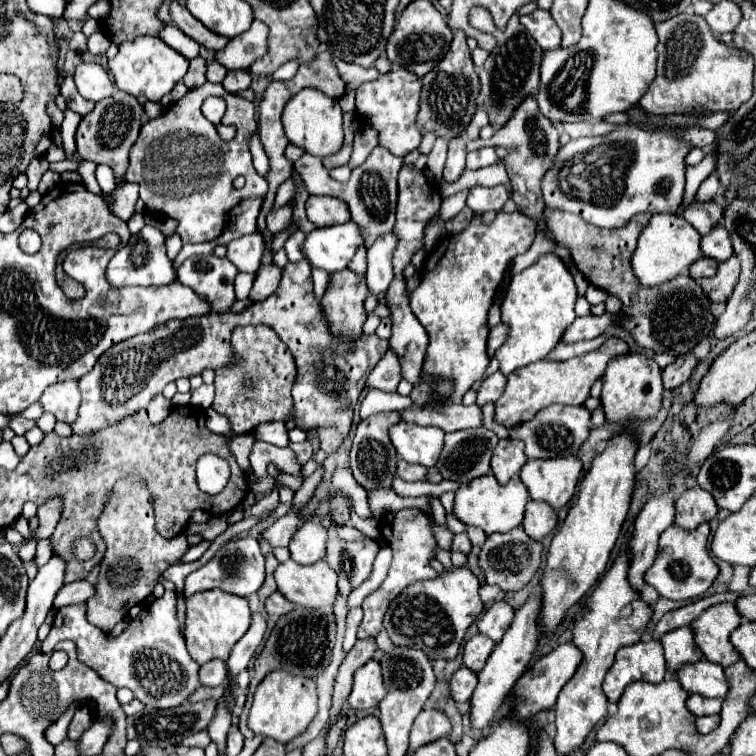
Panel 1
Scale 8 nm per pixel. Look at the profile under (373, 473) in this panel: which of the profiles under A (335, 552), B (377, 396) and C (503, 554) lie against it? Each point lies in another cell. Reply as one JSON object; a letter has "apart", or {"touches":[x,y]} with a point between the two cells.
{"A":"apart","B":{"touches":[381,411]},"C":"apart"}

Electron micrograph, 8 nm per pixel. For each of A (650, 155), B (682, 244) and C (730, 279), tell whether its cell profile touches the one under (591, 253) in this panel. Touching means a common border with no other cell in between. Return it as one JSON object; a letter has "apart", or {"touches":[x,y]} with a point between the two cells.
{"A":{"touches":[596,225]},"B":{"touches":[632,267]},"C":{"touches":[704,292]}}

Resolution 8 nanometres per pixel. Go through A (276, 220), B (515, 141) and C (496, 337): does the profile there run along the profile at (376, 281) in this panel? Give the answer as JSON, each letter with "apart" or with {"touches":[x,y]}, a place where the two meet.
{"A":"apart","B":"apart","C":"apart"}

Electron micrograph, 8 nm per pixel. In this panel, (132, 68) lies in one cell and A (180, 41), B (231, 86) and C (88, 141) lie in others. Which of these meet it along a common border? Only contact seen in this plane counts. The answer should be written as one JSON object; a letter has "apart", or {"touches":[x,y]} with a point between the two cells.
{"A":{"touches":[173,48]},"B":"apart","C":{"touches":[126,91]}}

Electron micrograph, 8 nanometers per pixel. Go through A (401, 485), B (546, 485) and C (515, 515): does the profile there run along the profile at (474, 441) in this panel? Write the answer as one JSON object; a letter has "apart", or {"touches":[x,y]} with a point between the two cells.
{"A":{"touches":[452,479]},"B":"apart","C":{"touches":[476,477]}}

